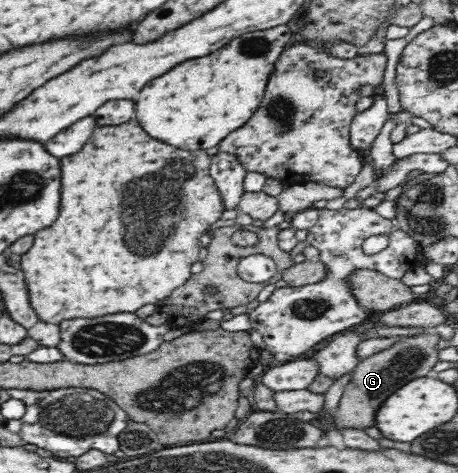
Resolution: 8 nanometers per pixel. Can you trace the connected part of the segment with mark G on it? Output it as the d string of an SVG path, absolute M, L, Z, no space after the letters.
M423 332L419 335L398 336L389 348L363 359L350 374L350 382L344 389L337 408L333 410L337 429L353 428L363 430L375 424L375 412L399 388L414 378L431 376L434 366L440 361L437 344L441 337L437 332Z

